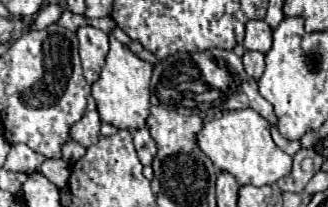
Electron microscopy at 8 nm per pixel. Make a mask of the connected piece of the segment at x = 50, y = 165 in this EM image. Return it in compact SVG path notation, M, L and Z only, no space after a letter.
M46 159L36 171L45 175L57 187L65 187L67 185L69 165L63 159Z

